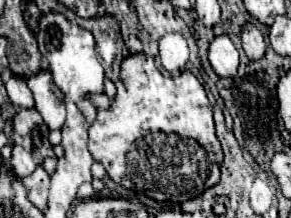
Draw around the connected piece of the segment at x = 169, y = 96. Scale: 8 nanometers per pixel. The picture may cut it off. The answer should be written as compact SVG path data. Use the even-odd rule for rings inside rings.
M131 54L121 62L121 76L115 82L117 94L109 110L99 108L97 118L89 128L89 150L101 162L113 182L143 192L157 202L185 202L199 196L203 190L219 182L221 144L215 138L213 106L203 84L189 70L181 74L161 74L149 54Z

